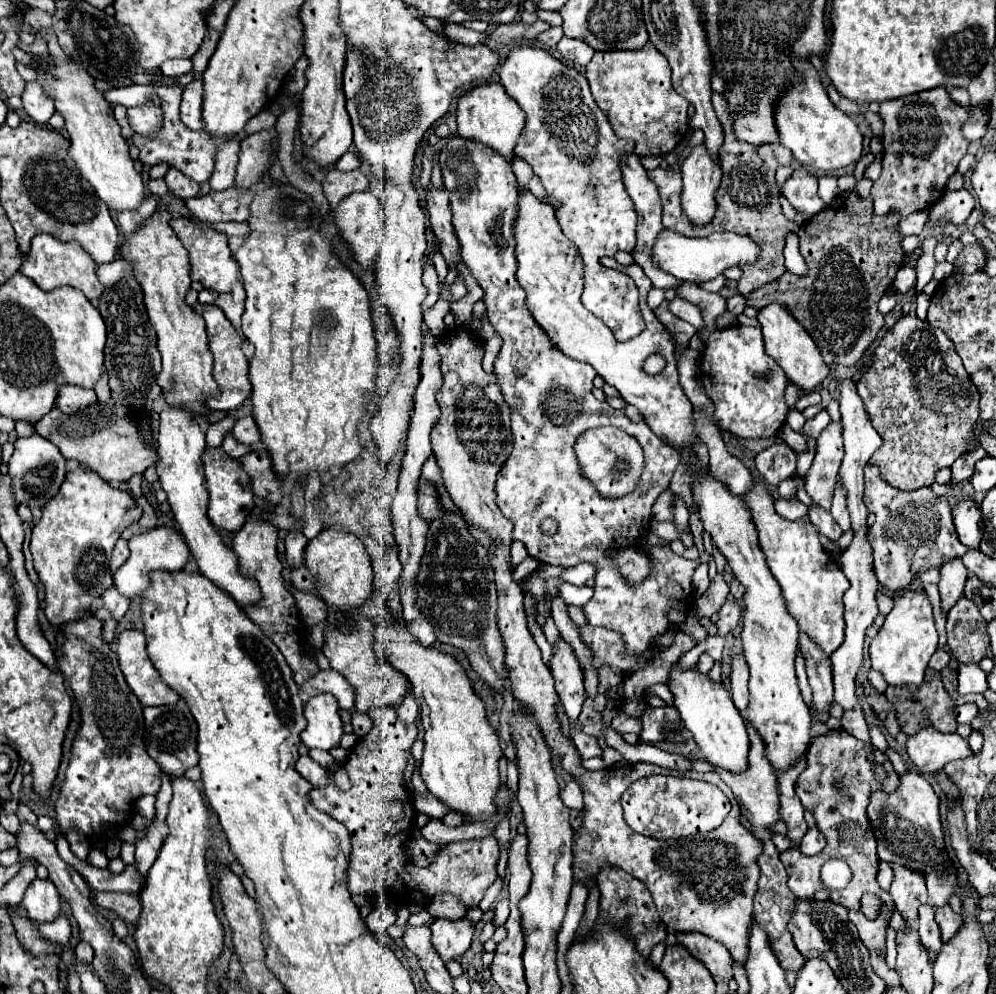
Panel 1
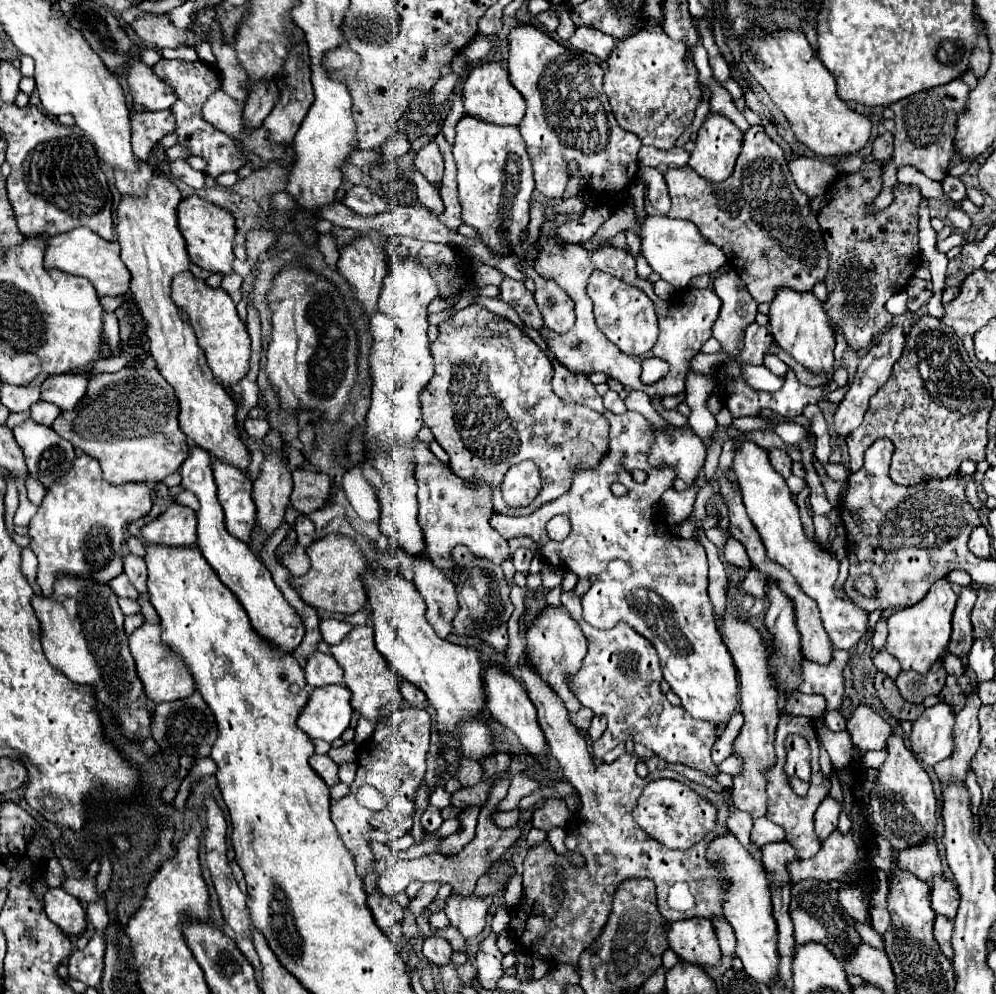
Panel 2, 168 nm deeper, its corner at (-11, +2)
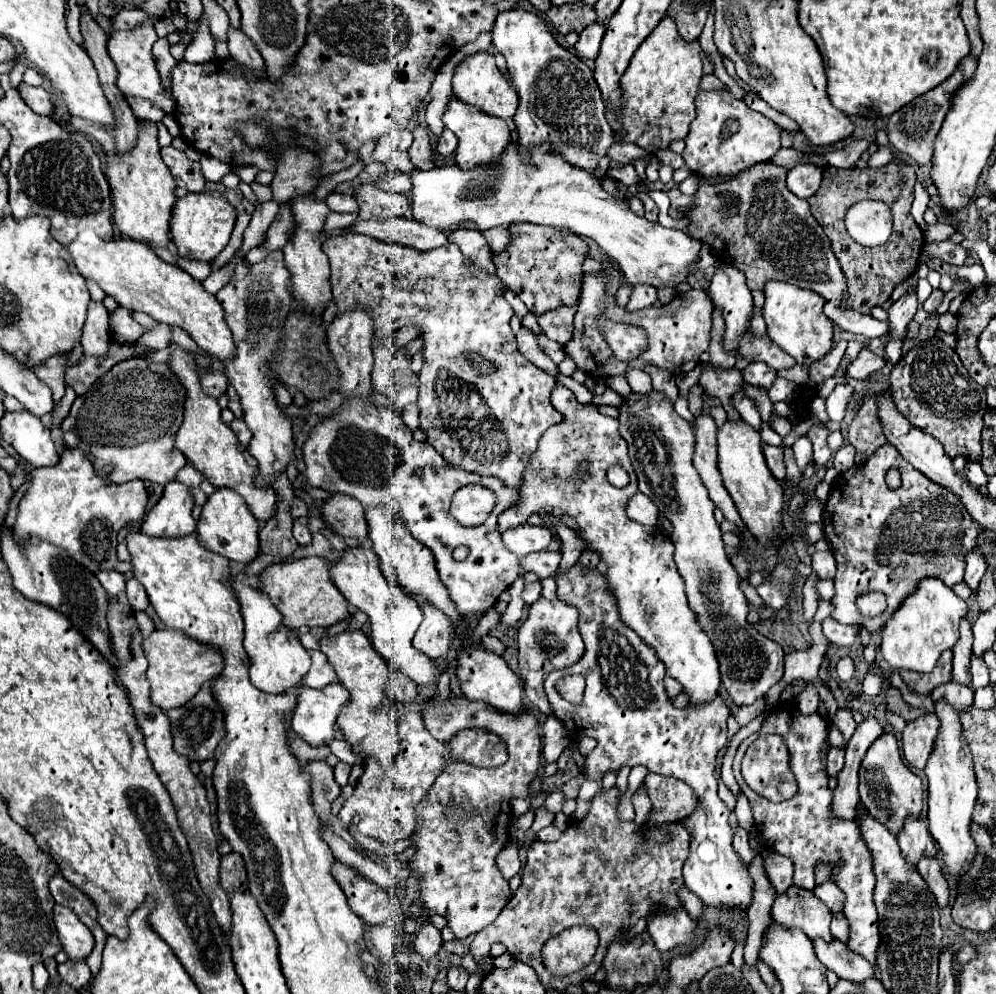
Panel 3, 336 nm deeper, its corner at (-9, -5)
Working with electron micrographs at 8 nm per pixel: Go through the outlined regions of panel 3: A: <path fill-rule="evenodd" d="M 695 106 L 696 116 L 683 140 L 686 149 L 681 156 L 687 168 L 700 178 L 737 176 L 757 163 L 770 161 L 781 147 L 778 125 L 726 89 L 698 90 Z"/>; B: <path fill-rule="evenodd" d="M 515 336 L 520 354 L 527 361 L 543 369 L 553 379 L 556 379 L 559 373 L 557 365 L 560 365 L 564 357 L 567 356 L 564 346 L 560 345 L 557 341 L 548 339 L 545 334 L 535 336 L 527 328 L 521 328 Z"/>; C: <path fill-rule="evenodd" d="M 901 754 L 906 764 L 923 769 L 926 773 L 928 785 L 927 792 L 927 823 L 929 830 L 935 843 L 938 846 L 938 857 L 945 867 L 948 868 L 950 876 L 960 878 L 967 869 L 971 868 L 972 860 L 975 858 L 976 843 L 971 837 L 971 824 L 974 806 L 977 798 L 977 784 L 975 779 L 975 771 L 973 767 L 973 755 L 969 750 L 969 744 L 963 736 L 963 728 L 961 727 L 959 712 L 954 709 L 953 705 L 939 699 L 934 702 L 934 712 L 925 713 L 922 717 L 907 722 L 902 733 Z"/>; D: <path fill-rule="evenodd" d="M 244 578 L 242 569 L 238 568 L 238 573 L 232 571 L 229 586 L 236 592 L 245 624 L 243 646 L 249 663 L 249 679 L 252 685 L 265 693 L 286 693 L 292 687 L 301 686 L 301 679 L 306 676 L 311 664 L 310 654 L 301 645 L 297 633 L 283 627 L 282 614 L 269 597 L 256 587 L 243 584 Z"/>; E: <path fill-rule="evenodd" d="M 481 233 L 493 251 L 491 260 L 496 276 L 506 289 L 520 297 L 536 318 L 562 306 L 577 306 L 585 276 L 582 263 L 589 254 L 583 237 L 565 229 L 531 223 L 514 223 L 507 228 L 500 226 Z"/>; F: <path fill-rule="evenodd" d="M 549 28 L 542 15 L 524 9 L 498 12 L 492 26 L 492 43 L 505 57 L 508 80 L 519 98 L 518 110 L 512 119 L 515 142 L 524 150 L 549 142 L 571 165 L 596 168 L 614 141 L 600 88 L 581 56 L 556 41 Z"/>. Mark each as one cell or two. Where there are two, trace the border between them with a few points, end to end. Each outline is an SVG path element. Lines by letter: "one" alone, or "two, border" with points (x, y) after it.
A: one
B: two, border (536, 336), (535, 338), (540, 349), (556, 365)
C: two, border (934, 712), (939, 721), (939, 726), (930, 755), (923, 768)
D: one
E: two, border (507, 228), (509, 241), (499, 252), (492, 252)
F: one

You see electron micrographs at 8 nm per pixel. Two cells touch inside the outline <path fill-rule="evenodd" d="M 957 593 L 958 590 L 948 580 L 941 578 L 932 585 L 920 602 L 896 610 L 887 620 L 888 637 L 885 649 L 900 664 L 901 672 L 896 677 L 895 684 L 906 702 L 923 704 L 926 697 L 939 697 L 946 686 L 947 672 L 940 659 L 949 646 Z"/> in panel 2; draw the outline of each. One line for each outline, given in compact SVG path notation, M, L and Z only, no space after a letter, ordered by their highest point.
M941 578L935 582L926 596L912 606L896 610L887 620L887 642L885 649L898 660L901 671L926 673L948 649L952 633L951 621L957 603L958 590Z
M939 660L924 674L914 671L901 671L895 679L895 684L906 702L923 704L926 697L939 697L944 686L946 686L946 678L947 672Z

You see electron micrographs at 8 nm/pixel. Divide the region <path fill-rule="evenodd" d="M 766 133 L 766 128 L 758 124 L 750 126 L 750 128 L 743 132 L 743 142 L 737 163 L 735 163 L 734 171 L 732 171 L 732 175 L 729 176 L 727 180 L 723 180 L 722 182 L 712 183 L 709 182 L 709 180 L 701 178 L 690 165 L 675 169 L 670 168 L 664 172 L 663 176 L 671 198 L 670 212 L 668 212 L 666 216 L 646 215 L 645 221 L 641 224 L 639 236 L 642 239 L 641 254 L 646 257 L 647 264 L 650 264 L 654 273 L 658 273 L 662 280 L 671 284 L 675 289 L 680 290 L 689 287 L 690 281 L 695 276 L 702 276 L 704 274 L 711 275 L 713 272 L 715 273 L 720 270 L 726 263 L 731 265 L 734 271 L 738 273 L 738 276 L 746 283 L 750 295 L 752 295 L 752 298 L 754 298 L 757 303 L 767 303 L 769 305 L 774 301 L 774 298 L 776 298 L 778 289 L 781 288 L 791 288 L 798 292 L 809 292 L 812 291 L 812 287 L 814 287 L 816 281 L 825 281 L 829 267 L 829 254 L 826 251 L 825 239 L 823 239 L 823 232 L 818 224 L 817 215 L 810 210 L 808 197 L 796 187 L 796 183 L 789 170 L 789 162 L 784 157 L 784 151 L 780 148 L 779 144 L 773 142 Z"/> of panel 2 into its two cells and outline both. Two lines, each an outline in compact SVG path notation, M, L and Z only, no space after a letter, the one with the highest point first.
M758 124L743 132L740 155L727 180L709 182L690 165L670 168L663 176L671 198L667 216L692 221L726 253L728 264L746 283L752 298L769 305L778 289L809 292L816 281L825 281L829 254L808 197L796 187L784 151L766 133Z
M646 215L645 218L639 232L642 239L641 254L646 257L654 273L658 273L662 280L675 289L687 288L695 276L711 275L729 263L722 248L706 239L692 221L673 219L667 215Z

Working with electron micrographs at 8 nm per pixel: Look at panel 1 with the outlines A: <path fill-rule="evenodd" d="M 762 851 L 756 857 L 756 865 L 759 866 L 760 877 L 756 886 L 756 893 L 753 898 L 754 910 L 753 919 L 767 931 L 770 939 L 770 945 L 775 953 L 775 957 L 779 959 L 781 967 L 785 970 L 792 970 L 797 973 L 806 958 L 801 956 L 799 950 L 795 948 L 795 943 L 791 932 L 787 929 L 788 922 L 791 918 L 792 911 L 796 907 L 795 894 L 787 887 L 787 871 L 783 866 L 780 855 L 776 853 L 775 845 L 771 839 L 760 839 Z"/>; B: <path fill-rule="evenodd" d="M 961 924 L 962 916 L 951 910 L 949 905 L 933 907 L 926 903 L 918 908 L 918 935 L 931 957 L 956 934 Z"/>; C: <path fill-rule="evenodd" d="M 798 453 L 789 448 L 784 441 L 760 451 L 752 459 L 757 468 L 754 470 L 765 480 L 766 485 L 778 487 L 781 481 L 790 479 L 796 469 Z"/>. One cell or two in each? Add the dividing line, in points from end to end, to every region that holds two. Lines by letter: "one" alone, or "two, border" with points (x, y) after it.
A: one
B: two, border (934, 907), (933, 917), (943, 942)
C: one

